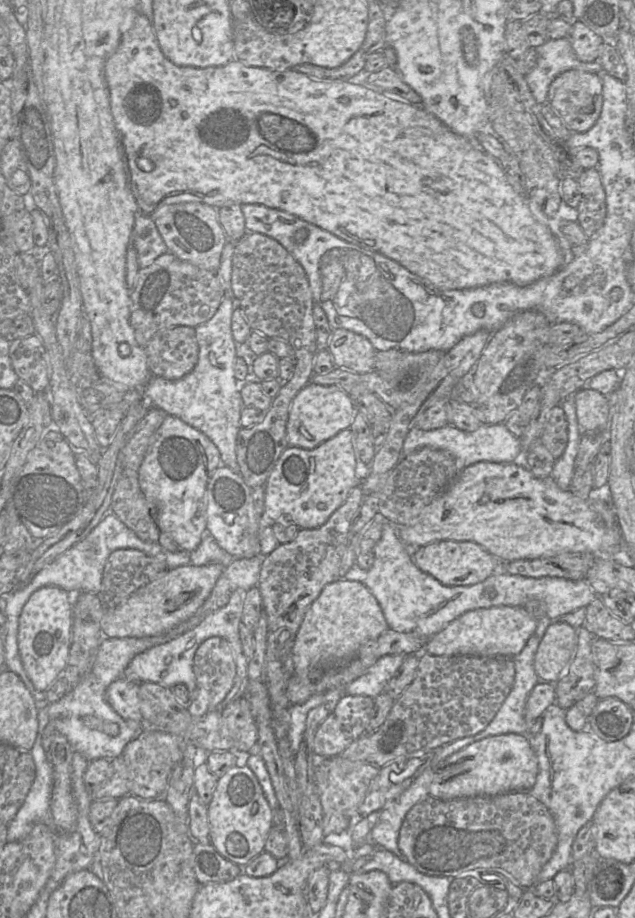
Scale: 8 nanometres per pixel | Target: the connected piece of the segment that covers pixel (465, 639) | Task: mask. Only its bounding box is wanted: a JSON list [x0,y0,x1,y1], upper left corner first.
[422,606,537,658]

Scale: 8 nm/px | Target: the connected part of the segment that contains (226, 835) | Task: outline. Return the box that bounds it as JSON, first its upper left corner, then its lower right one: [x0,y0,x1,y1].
[207,766,272,867]

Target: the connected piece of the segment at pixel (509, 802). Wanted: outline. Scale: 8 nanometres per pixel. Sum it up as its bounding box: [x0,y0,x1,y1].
[398,792,558,889]

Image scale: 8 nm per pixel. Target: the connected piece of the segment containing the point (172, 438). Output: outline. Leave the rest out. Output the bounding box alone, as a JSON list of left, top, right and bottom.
[138,415,222,552]

